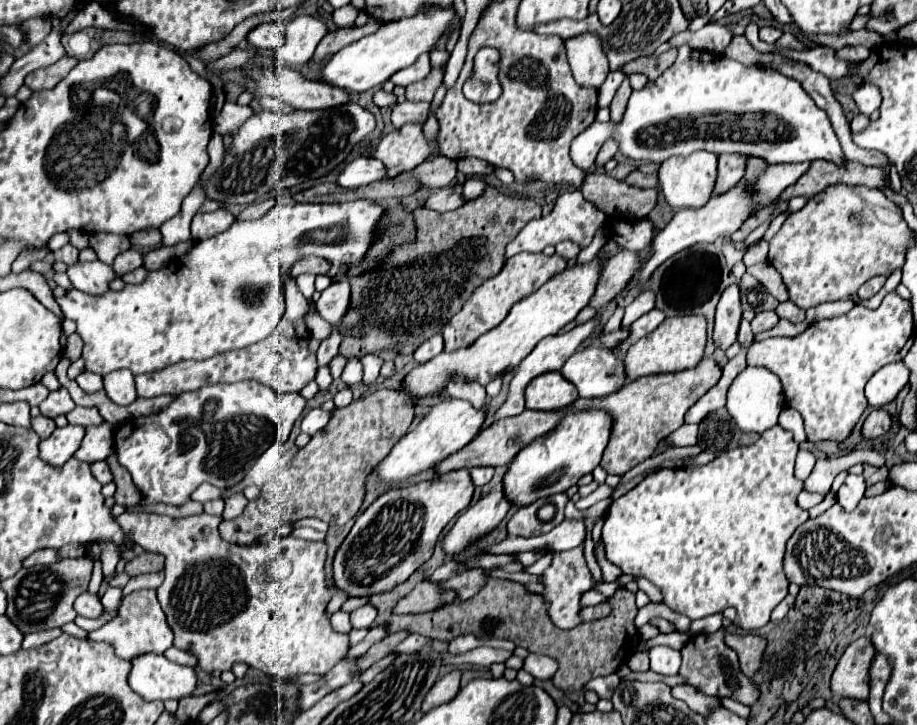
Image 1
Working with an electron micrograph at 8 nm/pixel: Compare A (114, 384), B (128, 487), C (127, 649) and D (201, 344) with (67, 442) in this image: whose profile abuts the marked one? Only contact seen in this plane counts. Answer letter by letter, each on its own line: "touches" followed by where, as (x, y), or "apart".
A: apart
B: apart
C: apart
D: apart

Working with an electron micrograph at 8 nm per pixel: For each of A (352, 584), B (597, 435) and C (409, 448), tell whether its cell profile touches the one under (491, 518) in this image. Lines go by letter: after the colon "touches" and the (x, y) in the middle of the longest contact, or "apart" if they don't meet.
A: touches (461, 511)
B: touches (505, 495)
C: apart

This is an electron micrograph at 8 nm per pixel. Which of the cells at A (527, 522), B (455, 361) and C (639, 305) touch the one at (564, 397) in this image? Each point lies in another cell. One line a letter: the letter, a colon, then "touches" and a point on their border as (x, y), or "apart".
A: apart
B: apart
C: apart

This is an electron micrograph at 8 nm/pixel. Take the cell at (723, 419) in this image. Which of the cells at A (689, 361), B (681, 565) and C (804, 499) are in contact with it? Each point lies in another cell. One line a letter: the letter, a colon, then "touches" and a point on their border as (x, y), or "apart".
A: apart
B: touches (735, 448)
C: apart

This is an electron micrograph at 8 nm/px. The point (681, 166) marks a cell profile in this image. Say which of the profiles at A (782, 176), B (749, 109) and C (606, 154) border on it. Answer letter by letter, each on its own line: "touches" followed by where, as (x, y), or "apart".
A: touches (696, 208)
B: touches (691, 153)
C: apart

